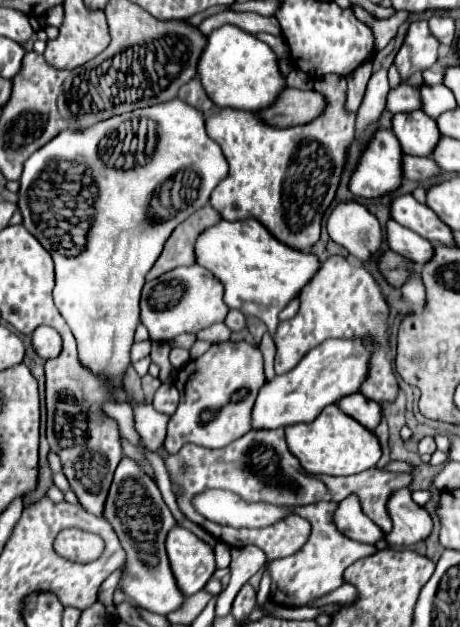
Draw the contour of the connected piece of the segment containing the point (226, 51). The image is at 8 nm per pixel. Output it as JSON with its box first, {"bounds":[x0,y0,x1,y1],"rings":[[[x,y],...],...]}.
{"bounds":[196,23,286,113],"rings":[[[230,23],[206,35],[206,45],[198,59],[196,71],[206,95],[214,101],[216,107],[232,107],[256,113],[262,109],[262,105],[270,105],[270,101],[278,97],[278,89],[286,87],[274,51],[254,35]]]}

